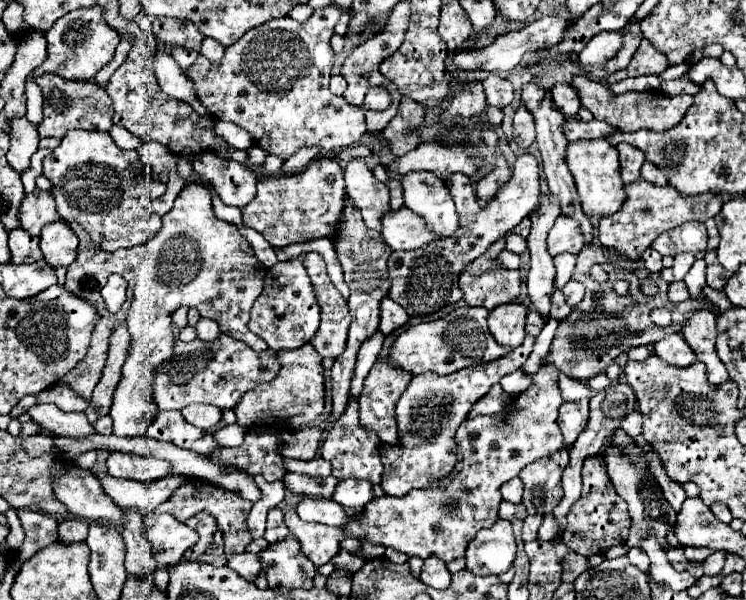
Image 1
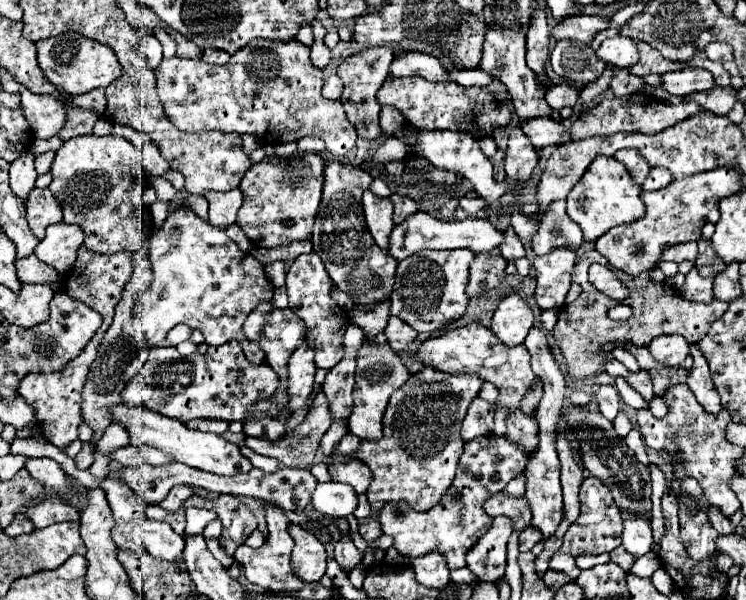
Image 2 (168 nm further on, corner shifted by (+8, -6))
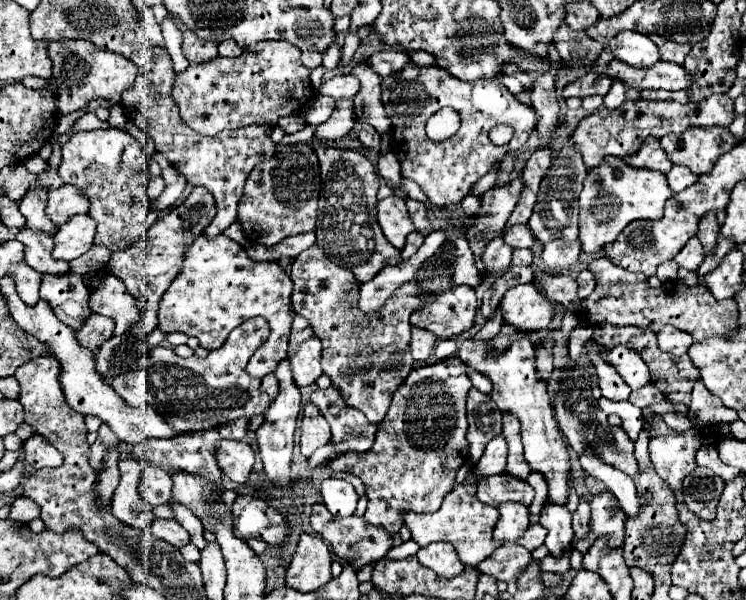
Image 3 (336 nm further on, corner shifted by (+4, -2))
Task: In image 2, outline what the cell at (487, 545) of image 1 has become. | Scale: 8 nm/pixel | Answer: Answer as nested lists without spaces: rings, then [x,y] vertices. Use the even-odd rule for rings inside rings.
[[[494,517],[486,535],[468,551],[466,567],[478,581],[498,581],[506,569],[506,543],[512,535],[508,517]]]

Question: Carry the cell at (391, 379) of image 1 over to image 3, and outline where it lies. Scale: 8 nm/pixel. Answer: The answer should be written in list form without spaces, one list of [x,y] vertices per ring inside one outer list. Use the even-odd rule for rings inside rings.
[[[448,237],[446,243],[454,245],[454,259],[442,261],[444,247],[440,247],[430,259],[426,259],[412,281],[400,285],[392,297],[386,299],[386,305],[380,311],[364,313],[358,309],[360,299],[360,283],[354,279],[350,269],[334,265],[326,259],[324,251],[314,245],[302,251],[292,261],[290,277],[294,281],[292,293],[292,309],[294,313],[308,319],[314,327],[314,333],[320,337],[322,349],[321,366],[324,375],[330,377],[332,385],[340,391],[340,397],[348,407],[362,411],[368,421],[380,423],[390,407],[392,393],[404,383],[408,373],[412,371],[414,359],[410,355],[410,315],[418,311],[426,301],[432,301],[430,291],[422,287],[424,279],[434,279],[442,275],[442,267],[448,265],[448,277],[454,281],[454,287],[468,285],[478,287],[480,275],[474,267],[474,255],[464,237]],[[426,271],[432,271],[426,275]],[[428,295],[428,297],[424,297]]]

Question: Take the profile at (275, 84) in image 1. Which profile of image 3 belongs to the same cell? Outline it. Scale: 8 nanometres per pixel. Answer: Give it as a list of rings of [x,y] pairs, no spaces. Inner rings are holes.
[[[262,41],[246,47],[236,59],[218,57],[210,63],[190,65],[184,73],[176,75],[172,95],[180,107],[180,117],[200,135],[218,135],[224,129],[240,129],[252,123],[274,127],[280,117],[300,113],[314,99],[310,85],[310,71],[300,61],[298,47],[282,41]]]

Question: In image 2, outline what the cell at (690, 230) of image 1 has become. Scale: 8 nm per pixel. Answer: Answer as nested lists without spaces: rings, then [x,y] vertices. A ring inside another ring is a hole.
[[[686,241],[686,243],[678,243],[670,249],[666,249],[662,253],[662,261],[674,261],[674,263],[682,263],[682,261],[694,261],[698,257],[698,245],[696,241]]]

